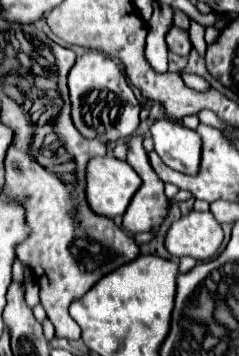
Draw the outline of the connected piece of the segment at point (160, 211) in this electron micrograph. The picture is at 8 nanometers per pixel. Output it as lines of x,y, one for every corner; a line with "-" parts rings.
141,136
129,138
125,162
139,174
141,186
122,216
122,228
129,234
157,230
169,212
169,200
163,194
163,182
155,176
147,152
141,146

